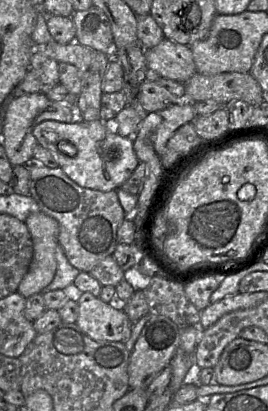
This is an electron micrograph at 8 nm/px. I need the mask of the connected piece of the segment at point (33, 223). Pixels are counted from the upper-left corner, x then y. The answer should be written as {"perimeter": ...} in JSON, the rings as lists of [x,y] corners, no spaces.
{"perimeter":[[[42,211],[31,213],[24,223],[32,238],[33,257],[17,292],[28,298],[33,294],[42,293],[54,278],[59,224],[54,218]]]}

